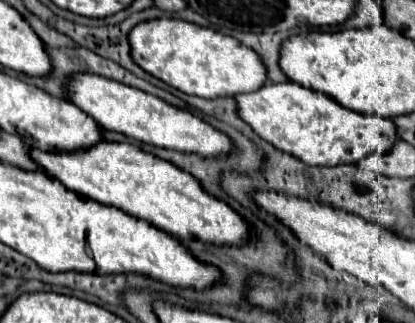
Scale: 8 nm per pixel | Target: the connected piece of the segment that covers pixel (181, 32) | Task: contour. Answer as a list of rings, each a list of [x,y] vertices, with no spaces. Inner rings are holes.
[[[163,17],[143,21],[131,29],[129,45],[133,61],[143,71],[187,95],[203,99],[235,97],[239,93],[257,91],[267,81],[261,59],[257,59],[249,47],[219,31],[181,19]]]

